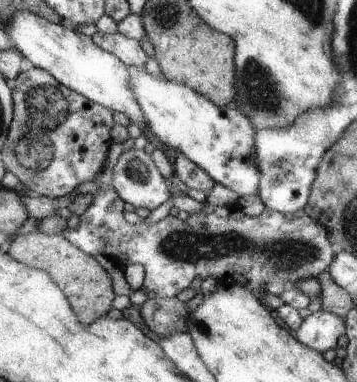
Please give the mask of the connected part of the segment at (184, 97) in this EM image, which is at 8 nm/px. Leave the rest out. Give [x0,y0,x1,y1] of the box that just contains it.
[130,67,263,197]

